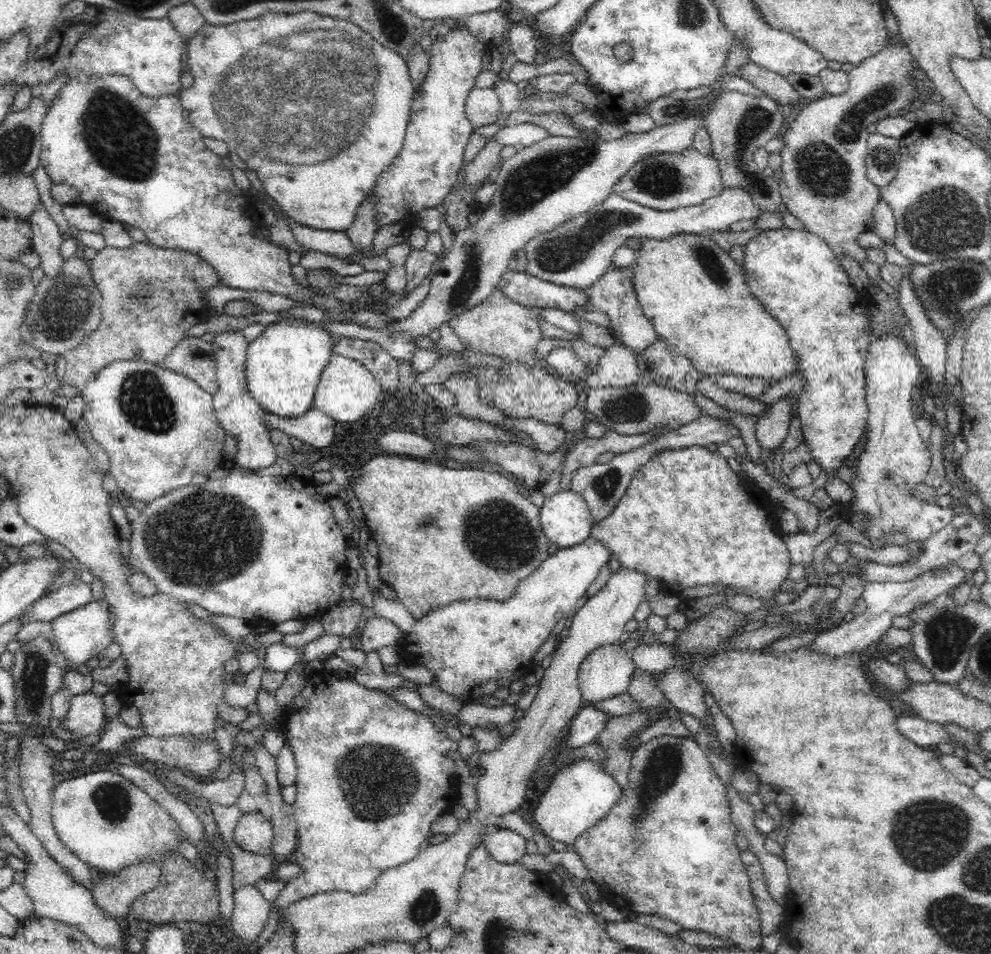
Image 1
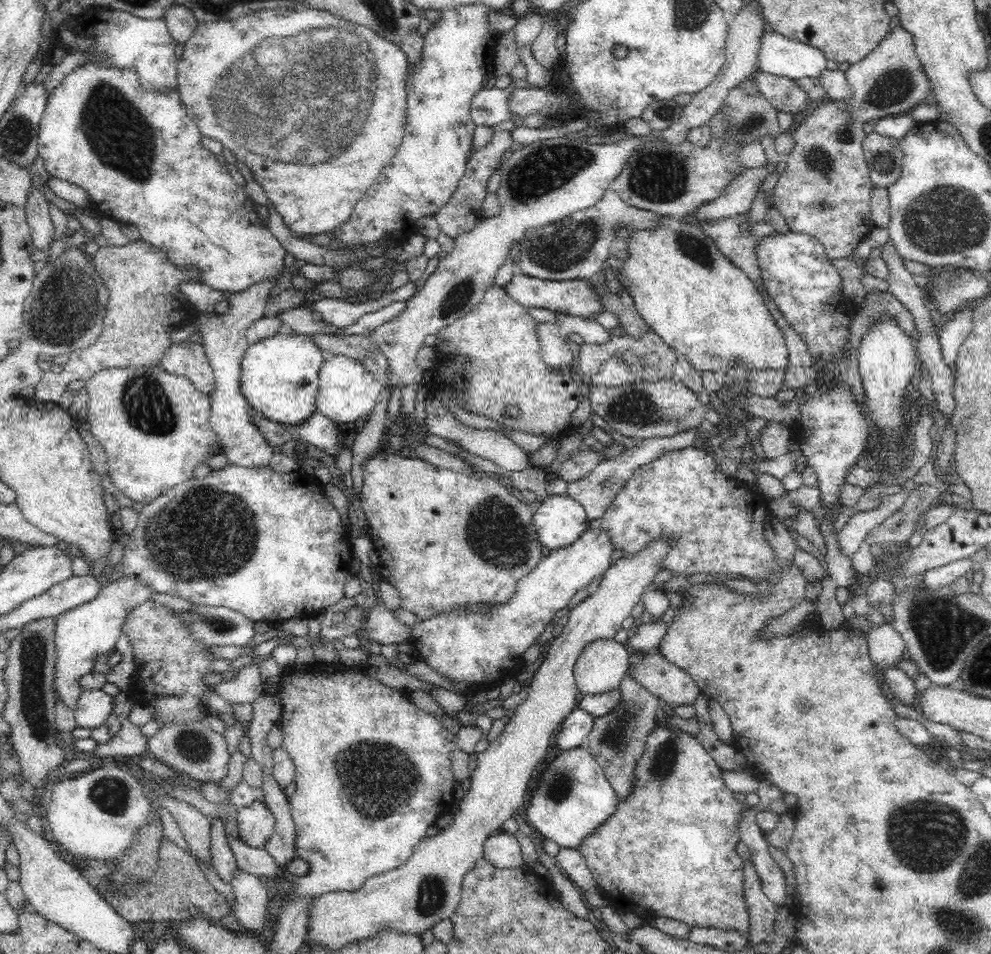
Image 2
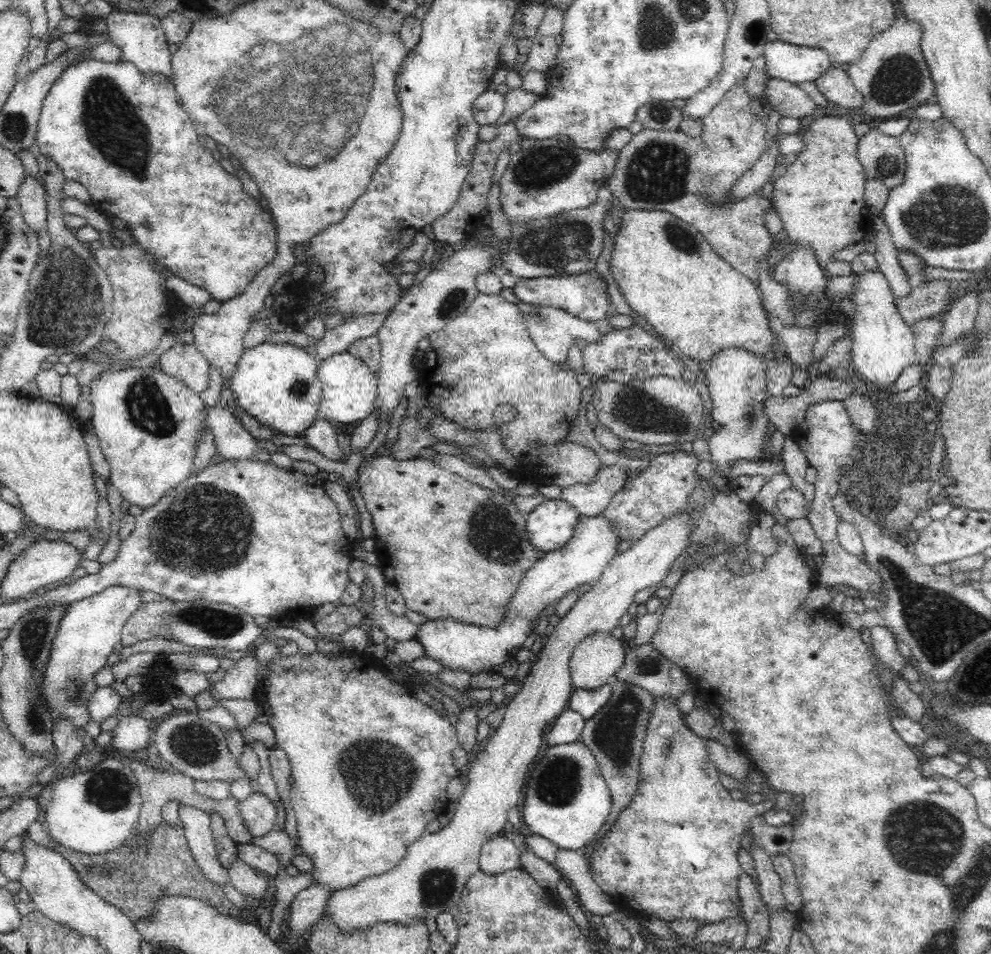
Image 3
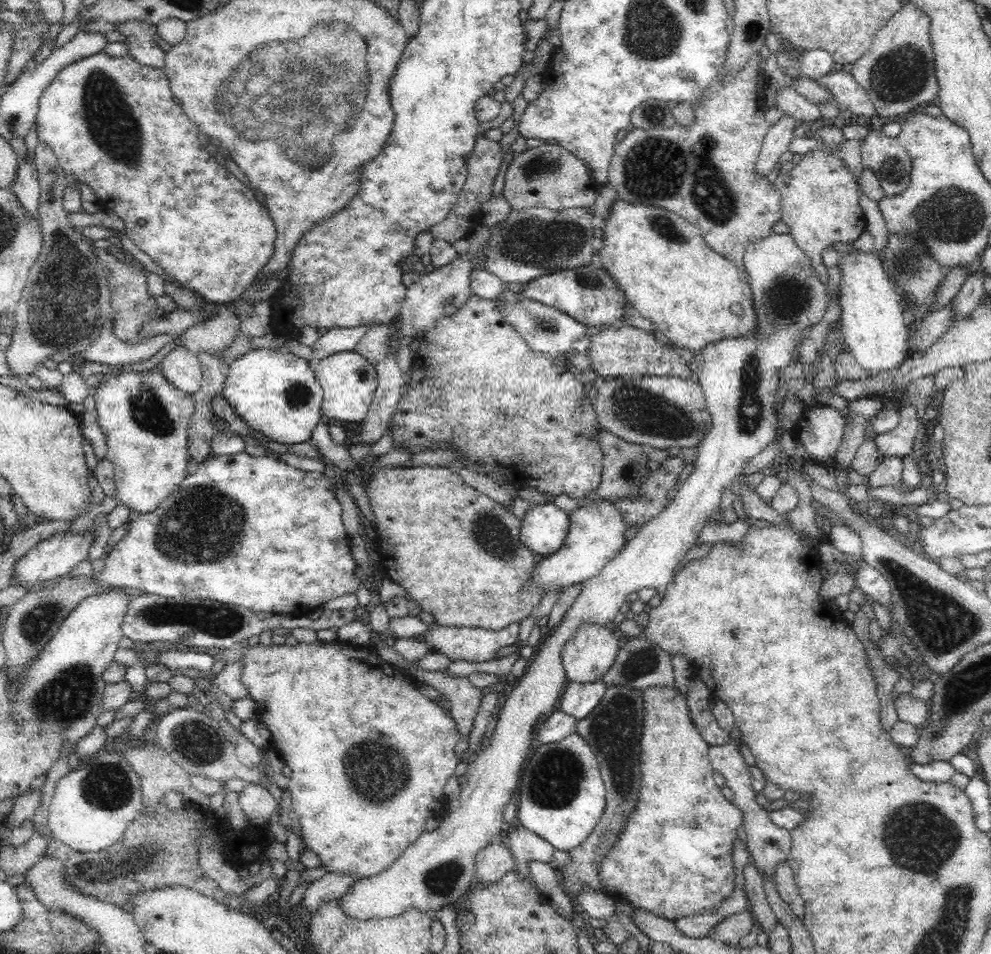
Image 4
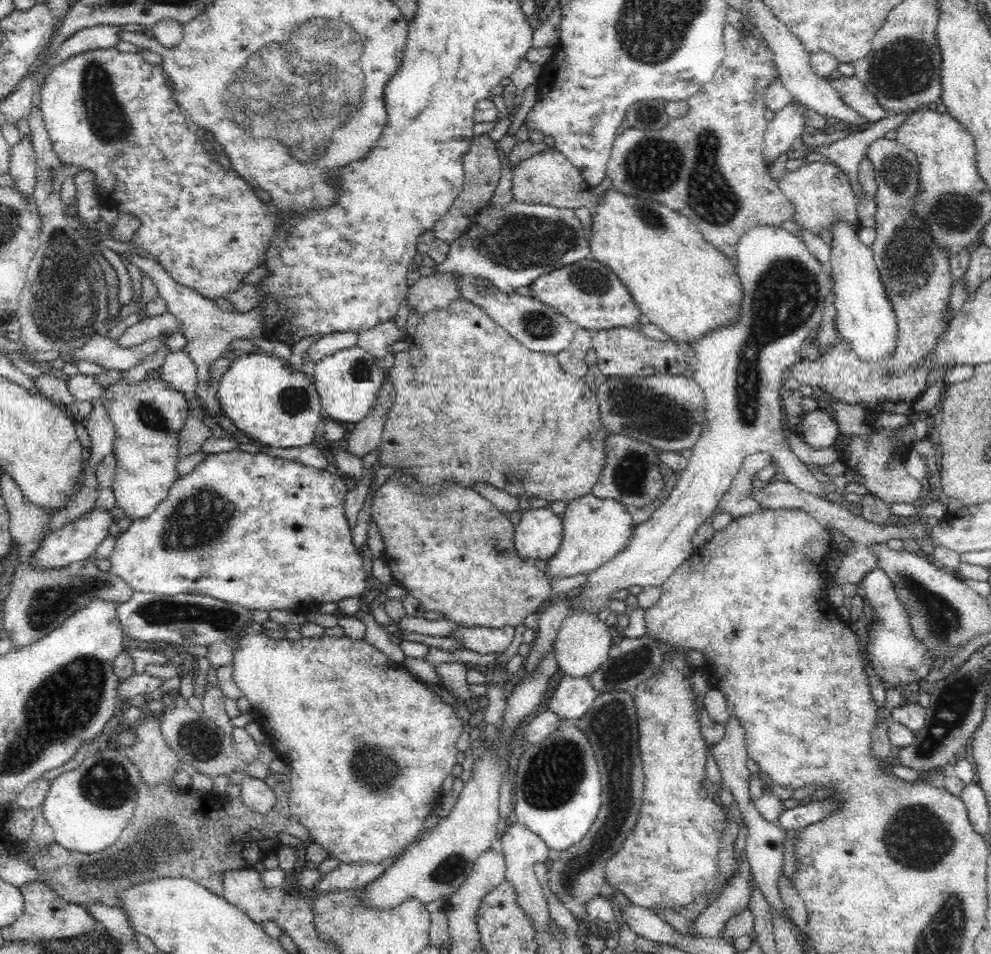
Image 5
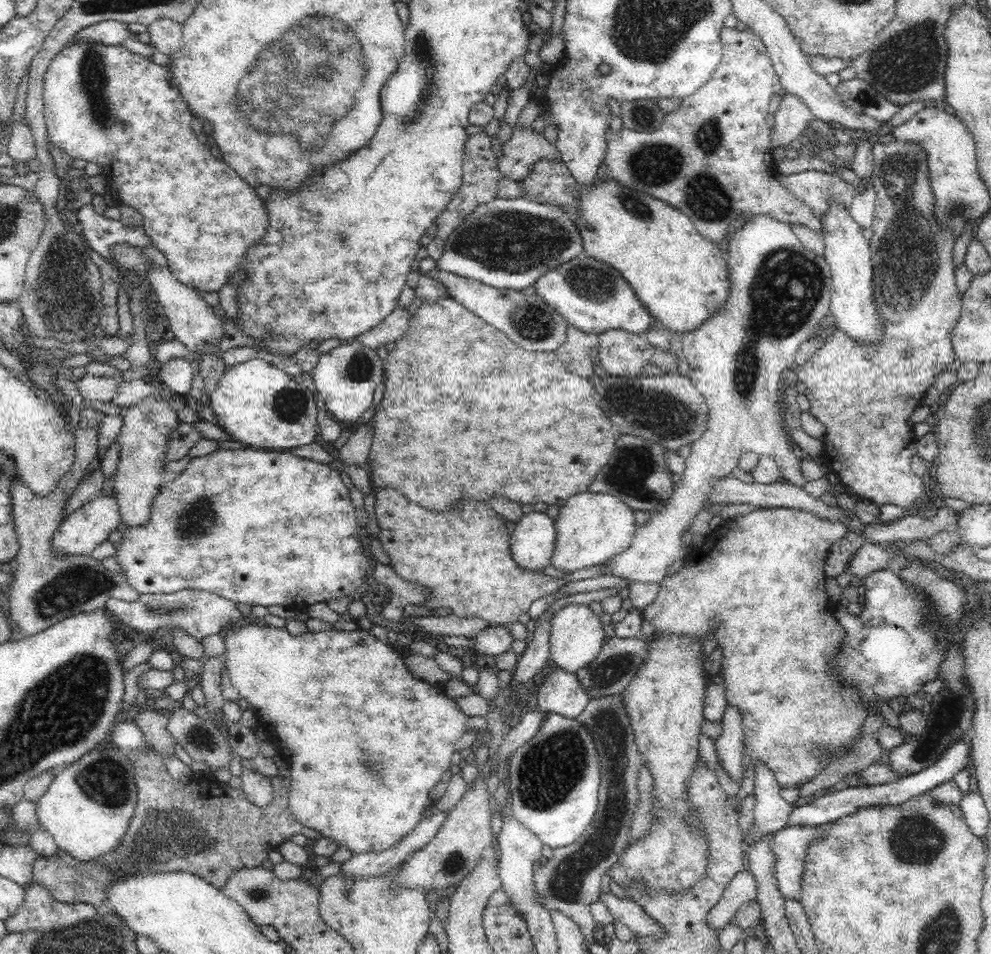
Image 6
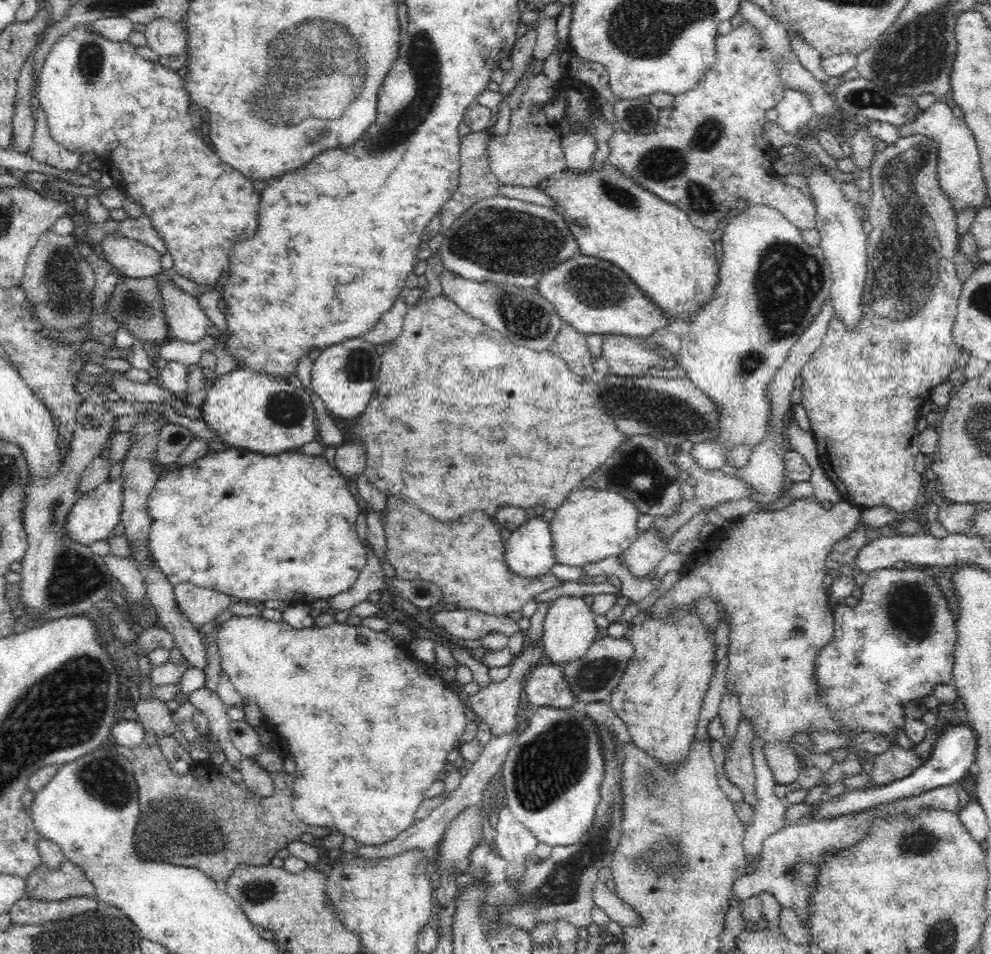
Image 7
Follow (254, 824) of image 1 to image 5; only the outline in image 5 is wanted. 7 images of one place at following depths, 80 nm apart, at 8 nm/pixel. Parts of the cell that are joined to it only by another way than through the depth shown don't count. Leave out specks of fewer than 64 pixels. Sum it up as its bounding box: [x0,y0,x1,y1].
[238,777,277,814]

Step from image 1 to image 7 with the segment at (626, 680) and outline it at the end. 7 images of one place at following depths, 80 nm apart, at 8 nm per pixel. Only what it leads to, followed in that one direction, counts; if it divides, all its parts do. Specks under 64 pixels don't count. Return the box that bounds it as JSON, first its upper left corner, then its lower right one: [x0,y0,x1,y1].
[543,597,598,666]

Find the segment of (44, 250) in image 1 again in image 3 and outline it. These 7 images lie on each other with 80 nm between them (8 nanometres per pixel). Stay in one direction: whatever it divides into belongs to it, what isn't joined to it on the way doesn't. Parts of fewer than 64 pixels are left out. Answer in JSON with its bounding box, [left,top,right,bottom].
[17,175,47,239]

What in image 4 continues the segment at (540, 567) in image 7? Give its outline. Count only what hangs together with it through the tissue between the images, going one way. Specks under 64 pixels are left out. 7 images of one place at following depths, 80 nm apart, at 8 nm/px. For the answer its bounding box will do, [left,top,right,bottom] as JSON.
[519,502,570,556]

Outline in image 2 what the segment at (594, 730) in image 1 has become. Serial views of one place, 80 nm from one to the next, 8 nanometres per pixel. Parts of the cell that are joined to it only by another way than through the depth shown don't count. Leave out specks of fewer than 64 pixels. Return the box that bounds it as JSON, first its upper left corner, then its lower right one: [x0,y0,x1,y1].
[556,707,595,750]

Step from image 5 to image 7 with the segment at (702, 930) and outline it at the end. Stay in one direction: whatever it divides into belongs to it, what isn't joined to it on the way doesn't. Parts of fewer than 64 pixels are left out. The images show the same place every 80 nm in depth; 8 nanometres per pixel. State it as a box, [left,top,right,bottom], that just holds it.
[726,784,960,930]

